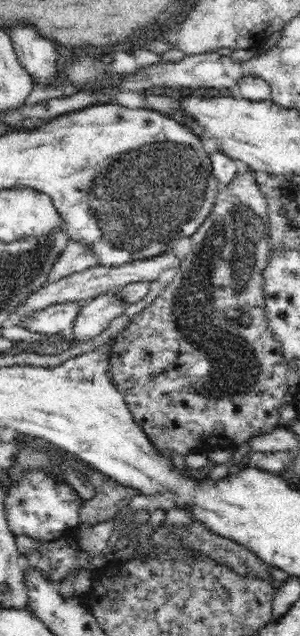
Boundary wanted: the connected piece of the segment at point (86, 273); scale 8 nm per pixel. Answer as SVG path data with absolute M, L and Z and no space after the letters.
M170 250L167 253L157 257L147 258L143 261L129 262L115 267L91 266L83 271L72 273L55 283L47 283L41 290L35 292L27 301L25 306L18 307L18 313L23 316L25 313L31 313L35 309L45 309L48 305L61 302L77 302L80 304L88 301L102 298L113 294L120 287L129 285L130 283L151 283L155 280L170 277L172 273L178 272L181 267L181 257Z

